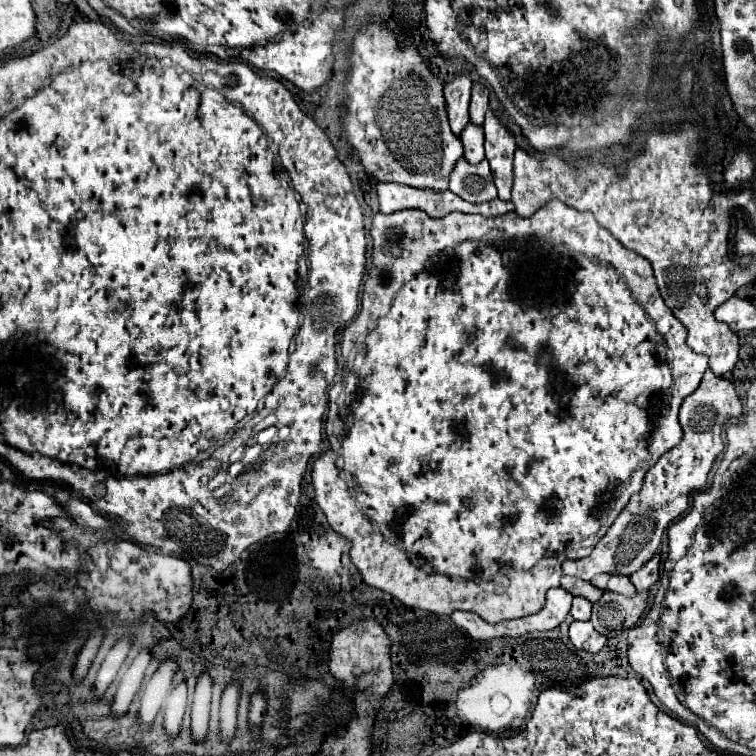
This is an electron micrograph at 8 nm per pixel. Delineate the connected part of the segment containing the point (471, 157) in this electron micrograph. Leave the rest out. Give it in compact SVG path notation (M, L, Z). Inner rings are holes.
M470 123L468 127L464 127L460 139L464 143L464 157L470 163L480 163L484 159L484 129Z

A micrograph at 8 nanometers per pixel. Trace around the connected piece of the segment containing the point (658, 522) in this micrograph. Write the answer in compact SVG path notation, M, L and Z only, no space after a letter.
M708 369L698 389L682 401L680 407L680 425L684 431L682 441L674 449L664 453L658 459L658 463L648 469L640 493L630 497L628 505L610 525L608 533L596 543L592 553L582 559L566 559L562 563L562 573L590 581L598 573L632 575L634 571L638 571L658 551L666 527L686 511L690 491L706 487L712 463L724 449L720 437L722 425L728 421L728 417L738 417L740 413L742 403L734 391L734 385L726 377L718 377L712 373L712 369Z

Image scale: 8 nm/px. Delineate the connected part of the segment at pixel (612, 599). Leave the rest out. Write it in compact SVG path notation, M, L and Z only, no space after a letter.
M648 591L624 597L620 593L604 593L592 607L592 625L606 637L616 637L624 629L636 627L648 605Z

